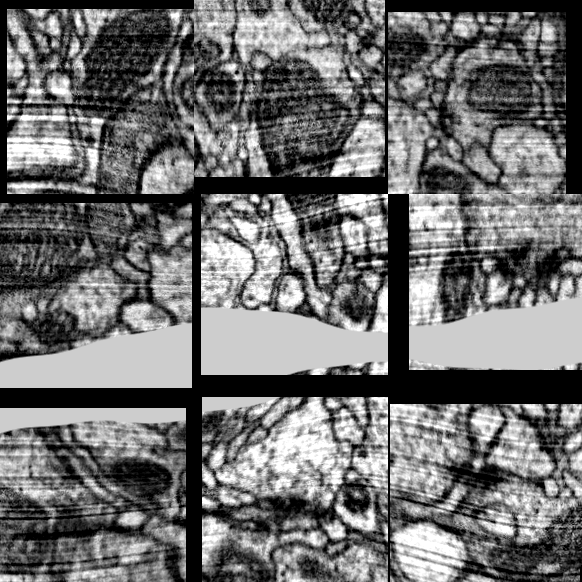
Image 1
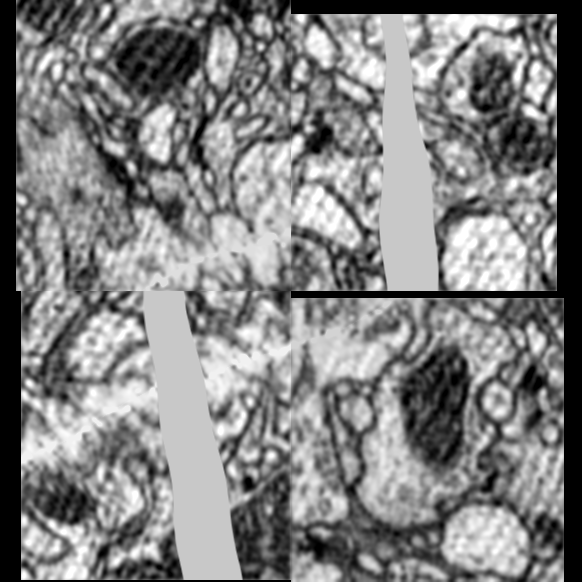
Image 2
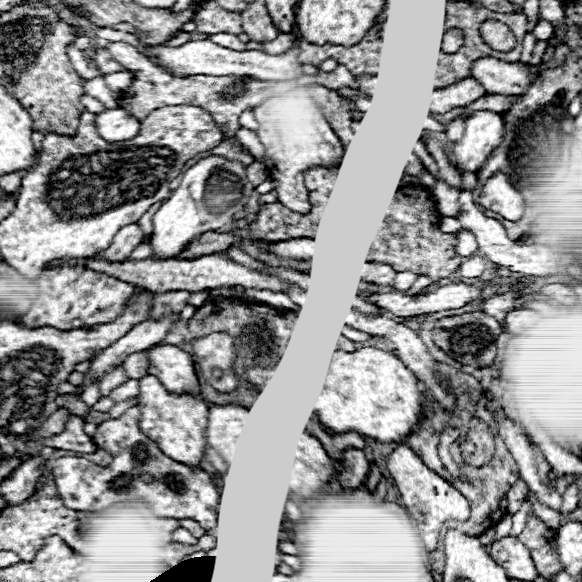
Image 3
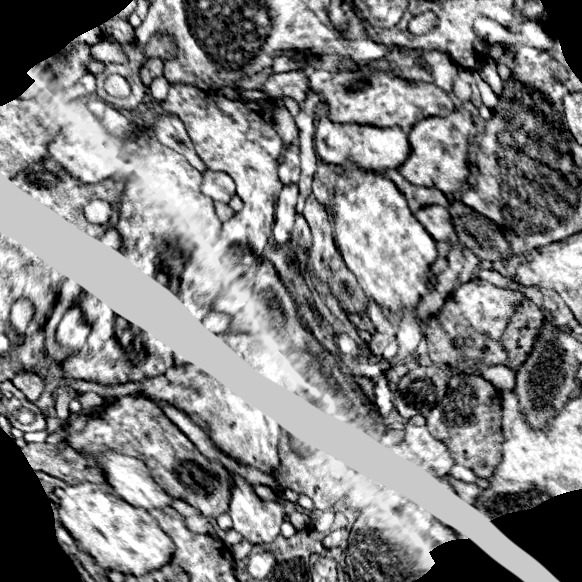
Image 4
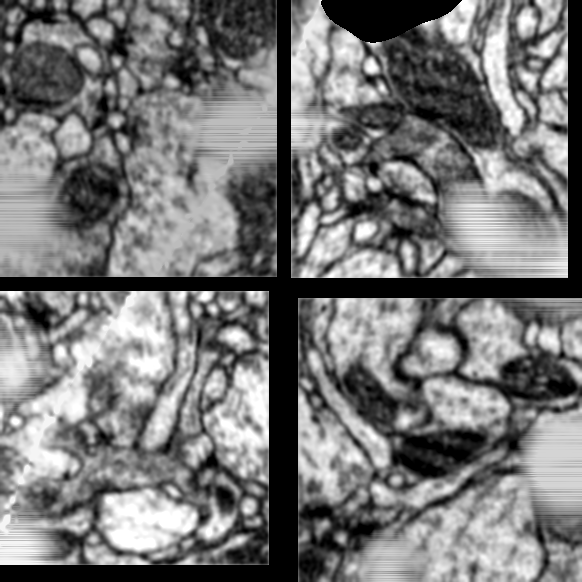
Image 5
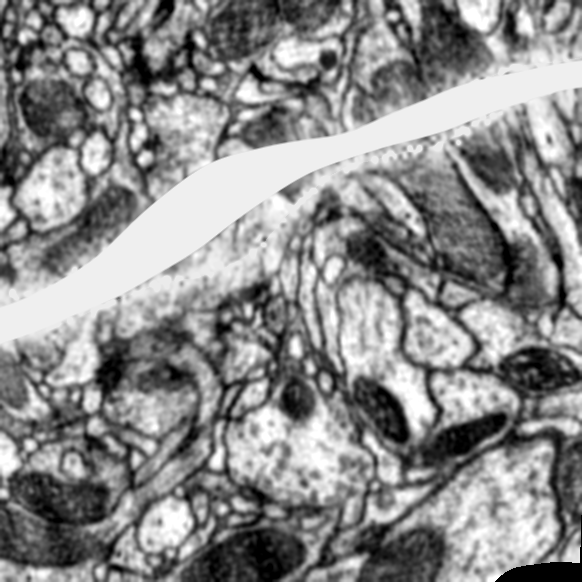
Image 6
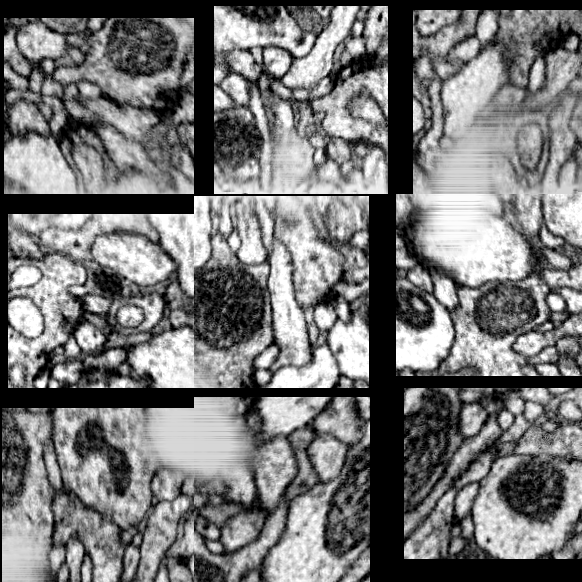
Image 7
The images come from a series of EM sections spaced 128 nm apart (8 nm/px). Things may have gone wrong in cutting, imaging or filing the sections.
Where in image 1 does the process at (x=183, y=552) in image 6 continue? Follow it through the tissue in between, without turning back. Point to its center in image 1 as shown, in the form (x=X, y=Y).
(x=355, y=505)

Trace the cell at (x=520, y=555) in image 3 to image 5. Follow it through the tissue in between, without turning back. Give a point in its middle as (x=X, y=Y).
(x=556, y=76)

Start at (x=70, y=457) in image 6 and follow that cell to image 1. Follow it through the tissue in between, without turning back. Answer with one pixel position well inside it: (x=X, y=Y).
(x=500, y=521)

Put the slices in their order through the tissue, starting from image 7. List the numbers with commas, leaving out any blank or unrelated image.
7, 3, 2, 4, 1, 5, 6

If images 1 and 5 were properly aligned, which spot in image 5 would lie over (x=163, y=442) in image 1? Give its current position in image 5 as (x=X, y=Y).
(x=401, y=408)

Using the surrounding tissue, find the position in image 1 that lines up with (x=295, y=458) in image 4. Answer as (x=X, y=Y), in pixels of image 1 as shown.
(x=342, y=121)

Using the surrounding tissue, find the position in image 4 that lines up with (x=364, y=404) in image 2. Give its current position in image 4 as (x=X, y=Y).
(x=211, y=191)

